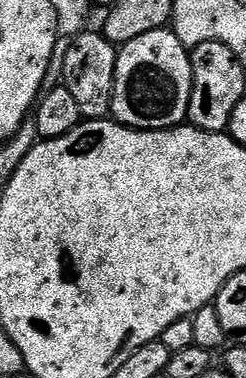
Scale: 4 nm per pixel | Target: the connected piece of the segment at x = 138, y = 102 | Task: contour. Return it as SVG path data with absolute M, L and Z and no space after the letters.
M173 29L144 32L119 49L110 101L113 121L131 130L172 130L187 121L191 96L190 50L180 44Z

